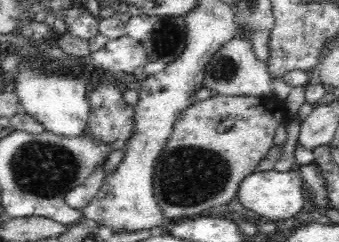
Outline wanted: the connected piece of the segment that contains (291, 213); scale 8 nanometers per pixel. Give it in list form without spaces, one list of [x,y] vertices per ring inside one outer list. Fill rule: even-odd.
[[[294,167],[289,172],[275,172],[274,170],[261,172],[256,170],[241,183],[239,198],[244,208],[254,211],[260,217],[282,221],[295,217],[304,206],[302,178],[298,167]]]

